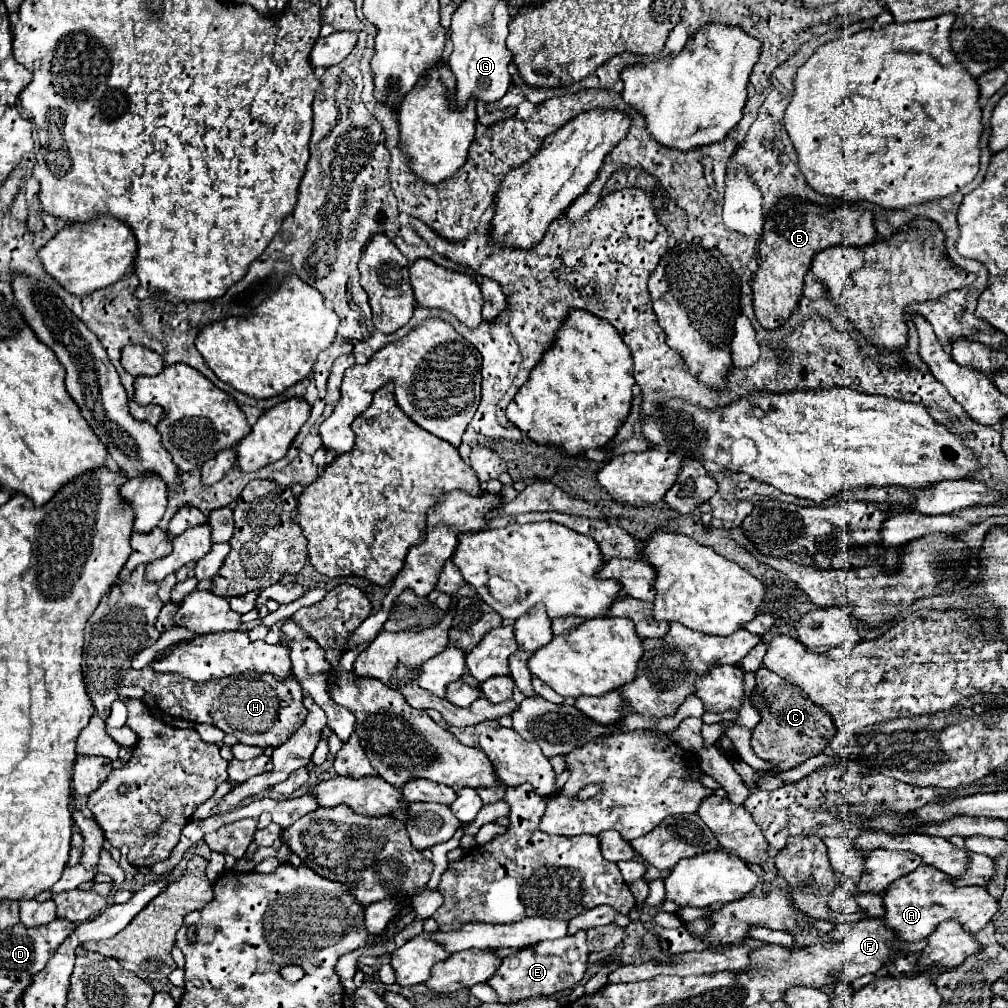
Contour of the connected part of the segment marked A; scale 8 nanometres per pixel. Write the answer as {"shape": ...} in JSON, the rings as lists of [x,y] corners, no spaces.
{"shape":[[[920,864],[914,872],[890,884],[884,894],[884,908],[886,926],[890,926],[902,940],[918,942],[930,936],[930,932],[934,932],[940,922],[950,918],[958,920],[968,932],[982,930],[998,912],[998,900],[990,896],[984,886],[954,886],[952,878],[948,878],[944,872],[938,872],[928,864]]]}

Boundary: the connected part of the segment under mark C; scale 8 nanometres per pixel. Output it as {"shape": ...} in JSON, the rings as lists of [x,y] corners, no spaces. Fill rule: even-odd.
{"shape":[[[766,670],[756,672],[756,688],[766,700],[770,702],[770,708],[762,712],[760,724],[752,730],[752,748],[754,752],[774,764],[778,772],[786,772],[790,768],[800,766],[804,760],[822,754],[822,750],[828,746],[830,738],[836,734],[836,726],[832,718],[822,712],[798,686],[792,686],[790,682],[782,680],[778,674]],[[784,686],[788,686],[784,690]]]}

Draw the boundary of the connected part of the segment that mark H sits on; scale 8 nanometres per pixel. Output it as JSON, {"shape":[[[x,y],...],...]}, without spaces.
{"shape":[[[146,666],[142,670],[130,668],[122,684],[142,686],[146,694],[154,696],[158,710],[162,710],[164,714],[196,724],[214,724],[222,732],[236,736],[242,744],[248,744],[248,732],[254,734],[254,730],[274,730],[280,744],[298,728],[296,724],[302,724],[302,716],[298,716],[298,712],[306,712],[302,704],[302,686],[298,684],[294,674],[290,674],[286,680],[274,680],[266,674],[242,674],[198,684],[178,674],[158,674],[150,666]]]}

